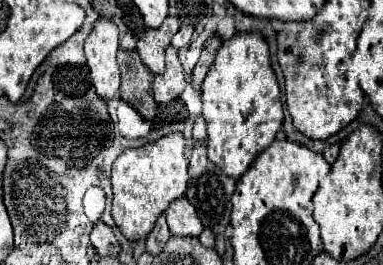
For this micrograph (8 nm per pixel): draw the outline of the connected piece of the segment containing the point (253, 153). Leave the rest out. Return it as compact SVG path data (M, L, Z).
M234 34L230 40L222 42L202 84L202 116L208 124L208 158L234 180L238 180L252 166L256 156L276 140L284 112L280 86L270 66L270 52L262 34Z

